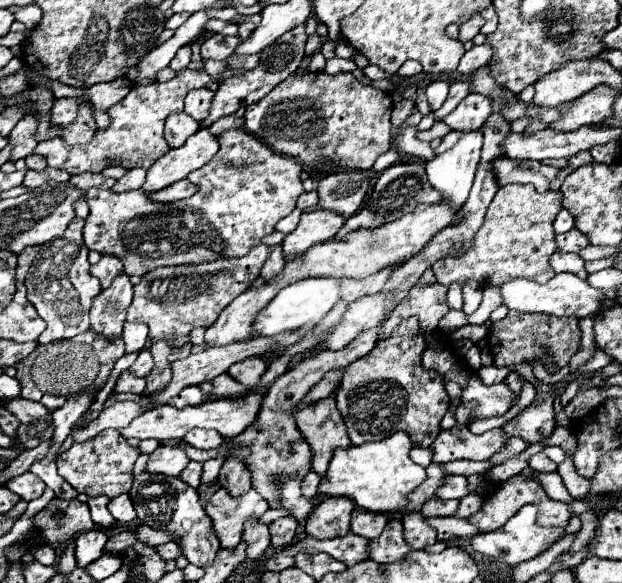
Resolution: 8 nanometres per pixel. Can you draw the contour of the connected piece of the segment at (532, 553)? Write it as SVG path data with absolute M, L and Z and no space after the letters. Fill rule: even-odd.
M527 504L513 518L509 518L509 522L505 526L501 526L499 530L473 536L471 546L473 546L475 552L479 552L479 554L483 554L487 558L495 558L497 562L515 566L515 564L521 564L525 560L531 560L531 558L543 554L563 534L565 534L565 528L559 528L559 526L549 528L549 526L537 524L537 508L533 508L533 504Z

